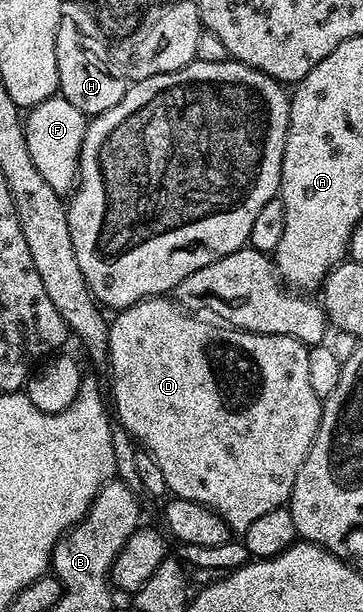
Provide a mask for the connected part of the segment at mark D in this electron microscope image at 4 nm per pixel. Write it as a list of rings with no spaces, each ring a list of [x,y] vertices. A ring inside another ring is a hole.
[[[152,296],[150,300],[137,302],[133,306],[122,309],[116,316],[119,317],[116,320],[112,319],[109,324],[107,351],[109,369],[111,368],[109,400],[113,405],[113,416],[131,435],[135,444],[146,449],[156,460],[167,483],[168,493],[180,500],[197,502],[211,508],[235,534],[245,533],[250,523],[260,518],[261,514],[284,507],[291,499],[293,482],[297,482],[297,470],[301,470],[313,446],[323,413],[321,397],[313,394],[313,386],[309,383],[308,345],[302,344],[300,340],[294,340],[292,336],[266,336],[256,332],[243,332],[240,328],[220,326],[202,315],[184,310],[174,299],[163,296]]]

